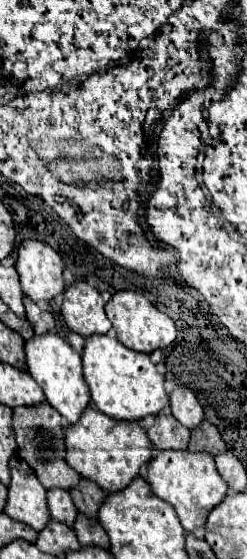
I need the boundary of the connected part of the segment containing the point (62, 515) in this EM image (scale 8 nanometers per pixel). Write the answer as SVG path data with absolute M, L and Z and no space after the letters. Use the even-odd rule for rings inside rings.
M61 488L47 490L47 504L49 504L51 518L55 518L67 526L73 526L73 520L77 516L77 508L65 490L61 490Z

